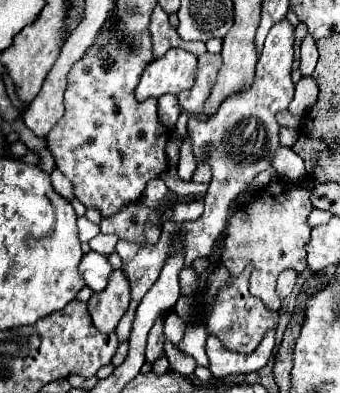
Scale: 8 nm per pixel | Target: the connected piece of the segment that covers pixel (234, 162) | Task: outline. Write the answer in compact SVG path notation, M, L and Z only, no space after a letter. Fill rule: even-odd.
M283 19L277 25L273 25L273 29L269 31L269 35L265 39L265 45L263 45L263 51L261 51L261 57L257 63L257 75L255 75L253 87L241 95L233 95L231 99L227 99L219 107L219 111L213 117L209 117L205 123L199 123L195 117L189 119L187 131L189 131L193 155L195 155L197 163L207 163L213 173L207 195L205 195L205 211L195 221L183 221L183 223L165 221L157 245L139 249L129 261L123 261L123 269L131 283L131 305L115 329L121 343L125 343L129 339L137 305L141 303L143 295L151 289L151 285L157 281L157 277L165 265L165 257L169 257L169 245L173 243L173 237L181 235L185 267L191 267L197 257L209 257L217 237L225 229L225 223L229 217L229 213L227 213L229 205L235 201L235 197L239 193L247 191L247 183L253 181L253 177L257 173L271 167L273 155L281 147L281 143L279 143L281 127L279 127L275 115L289 107L289 103L293 99L293 91L295 91L295 83L291 81L293 53L295 53L293 51L293 27L289 25L287 19Z

